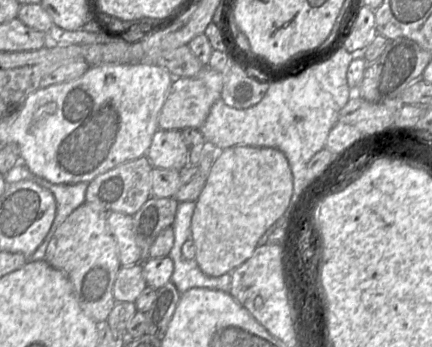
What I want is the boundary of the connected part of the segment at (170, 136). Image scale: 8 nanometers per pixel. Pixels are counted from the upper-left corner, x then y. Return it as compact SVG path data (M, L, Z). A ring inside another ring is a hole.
M158 129L146 155L155 168L182 171L188 164L188 148L181 130Z

